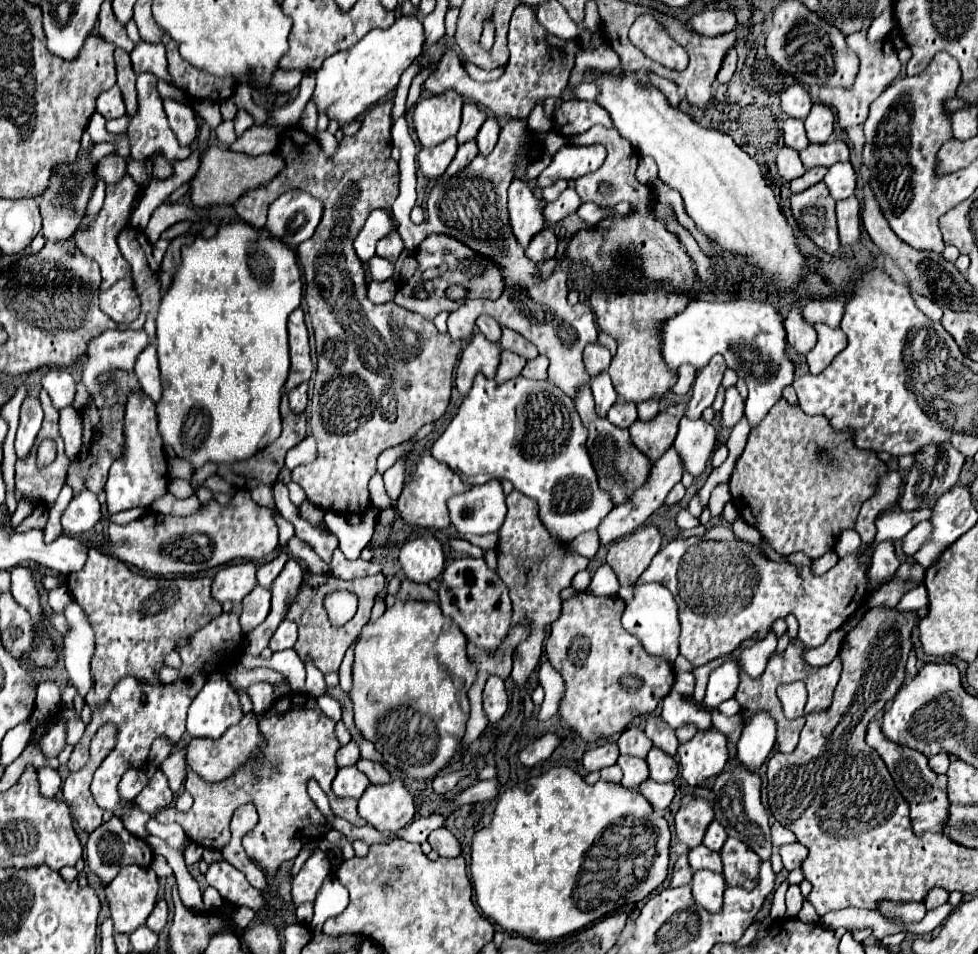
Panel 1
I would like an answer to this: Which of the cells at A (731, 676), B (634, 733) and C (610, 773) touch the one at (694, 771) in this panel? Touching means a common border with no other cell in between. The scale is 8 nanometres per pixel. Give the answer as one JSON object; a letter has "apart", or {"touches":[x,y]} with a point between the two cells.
{"A":"apart","B":"apart","C":"apart"}

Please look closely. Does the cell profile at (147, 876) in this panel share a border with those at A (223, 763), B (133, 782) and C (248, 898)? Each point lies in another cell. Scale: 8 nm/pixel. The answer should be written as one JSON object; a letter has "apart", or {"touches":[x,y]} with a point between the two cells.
{"A":"apart","B":"apart","C":"apart"}

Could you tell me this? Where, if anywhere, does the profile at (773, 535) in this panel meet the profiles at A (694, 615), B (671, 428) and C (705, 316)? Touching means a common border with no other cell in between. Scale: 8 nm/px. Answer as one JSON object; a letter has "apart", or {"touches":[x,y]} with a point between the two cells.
{"A":{"touches":[868,498]},"B":"apart","C":{"touches":[768,411]}}

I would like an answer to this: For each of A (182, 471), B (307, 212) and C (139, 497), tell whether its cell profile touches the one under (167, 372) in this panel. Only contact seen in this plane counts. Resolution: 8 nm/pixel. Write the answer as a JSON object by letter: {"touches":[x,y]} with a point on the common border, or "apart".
{"A":{"touches":[186,460]},"B":{"touches":[279,238]},"C":{"touches":[157,425]}}

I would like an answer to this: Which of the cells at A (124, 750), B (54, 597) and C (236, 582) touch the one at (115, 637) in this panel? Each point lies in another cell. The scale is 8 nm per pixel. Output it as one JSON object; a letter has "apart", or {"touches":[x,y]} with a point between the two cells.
{"A":{"touches":[119,680]},"B":{"touches":[69,592]},"C":{"touches":[212,595]}}

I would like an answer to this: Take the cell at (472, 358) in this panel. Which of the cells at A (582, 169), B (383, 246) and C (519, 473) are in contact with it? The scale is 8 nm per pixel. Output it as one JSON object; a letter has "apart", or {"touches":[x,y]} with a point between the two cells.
{"A":"apart","B":"apart","C":{"touches":[474,379]}}

